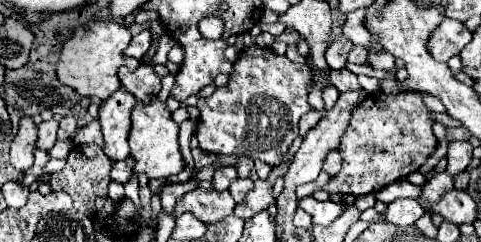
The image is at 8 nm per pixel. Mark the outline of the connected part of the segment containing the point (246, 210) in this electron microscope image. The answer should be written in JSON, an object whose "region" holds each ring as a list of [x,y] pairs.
{"region":[[[251,169],[249,179],[253,181],[253,189],[245,195],[245,201],[235,207],[235,215],[243,219],[251,219],[255,213],[267,209],[273,201],[273,185],[267,179],[259,179],[255,169]]]}

